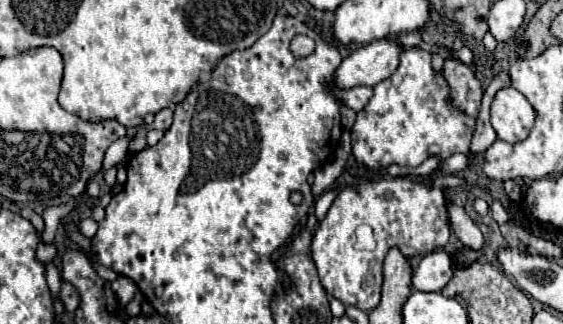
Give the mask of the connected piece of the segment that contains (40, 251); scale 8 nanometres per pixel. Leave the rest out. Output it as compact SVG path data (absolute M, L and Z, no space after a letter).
M44 243L38 245L38 249L36 249L36 259L38 259L40 263L48 263L48 261L52 261L54 257L56 257L54 245L44 245Z

